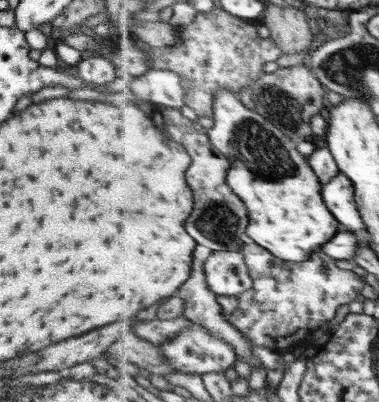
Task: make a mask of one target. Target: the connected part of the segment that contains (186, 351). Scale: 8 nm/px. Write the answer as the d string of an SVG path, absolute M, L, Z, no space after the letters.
M189 322L180 337L160 344L167 363L178 372L223 372L235 367L237 353L230 343L212 335L202 324Z

